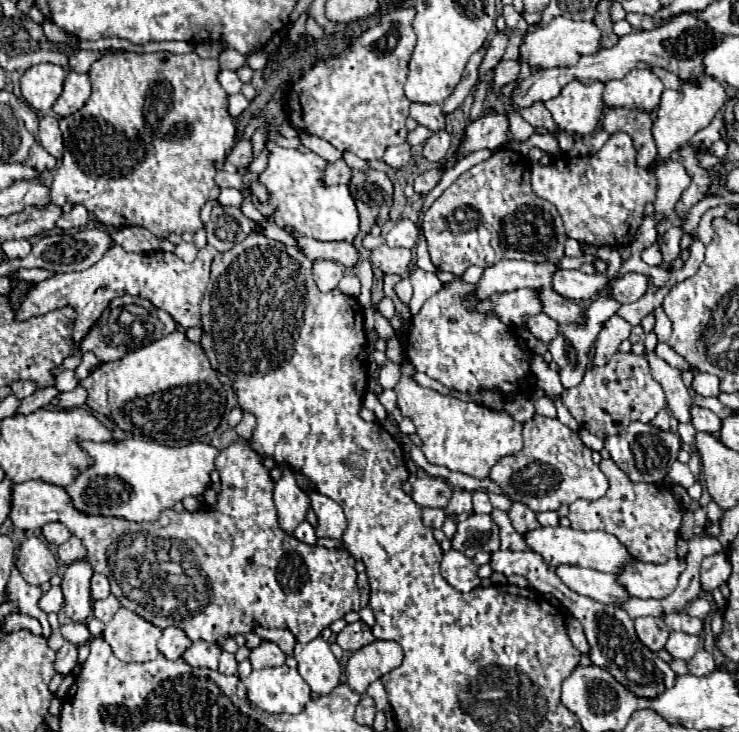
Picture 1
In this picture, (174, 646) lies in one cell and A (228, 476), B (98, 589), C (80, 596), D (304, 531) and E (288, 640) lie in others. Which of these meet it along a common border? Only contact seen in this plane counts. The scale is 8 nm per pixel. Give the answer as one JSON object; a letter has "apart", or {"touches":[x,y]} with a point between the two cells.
{"A":{"touches":[181,630]},"B":"apart","C":"apart","D":"apart","E":"apart"}

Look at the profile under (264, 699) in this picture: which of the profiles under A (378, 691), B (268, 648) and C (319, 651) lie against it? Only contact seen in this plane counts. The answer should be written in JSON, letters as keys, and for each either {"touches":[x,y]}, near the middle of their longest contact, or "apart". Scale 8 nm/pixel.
{"A":"apart","B":{"touches":[269,667]},"C":{"touches":[304,681]}}

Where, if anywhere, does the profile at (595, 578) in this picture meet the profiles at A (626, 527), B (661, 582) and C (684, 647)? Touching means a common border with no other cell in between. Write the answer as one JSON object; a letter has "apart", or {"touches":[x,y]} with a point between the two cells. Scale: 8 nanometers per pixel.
{"A":"apart","B":{"touches":[623,586]},"C":"apart"}

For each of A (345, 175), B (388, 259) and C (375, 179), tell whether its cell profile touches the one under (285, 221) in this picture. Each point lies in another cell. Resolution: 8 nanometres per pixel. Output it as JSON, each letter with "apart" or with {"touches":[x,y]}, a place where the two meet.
{"A":{"touches":[331,184]},"B":"apart","C":{"touches":[356,207]}}

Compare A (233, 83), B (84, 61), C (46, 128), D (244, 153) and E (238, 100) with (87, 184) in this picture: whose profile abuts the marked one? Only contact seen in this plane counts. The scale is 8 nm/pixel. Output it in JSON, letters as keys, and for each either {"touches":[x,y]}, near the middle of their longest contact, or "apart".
{"A":{"touches":[220,83]},"B":{"touches":[93,61]},"C":{"touches":[62,139]},"D":{"touches":[230,150]},"E":{"touches":[227,108]}}

